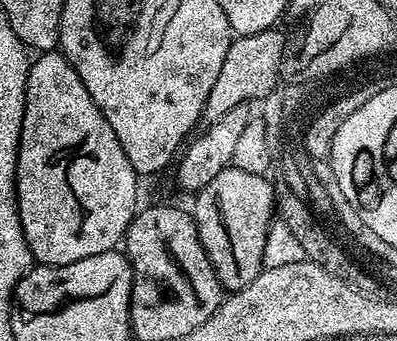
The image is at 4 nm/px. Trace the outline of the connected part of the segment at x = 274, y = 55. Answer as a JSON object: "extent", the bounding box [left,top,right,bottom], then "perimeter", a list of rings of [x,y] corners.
{"extent":[202,34,281,126],"perimeter":[[[261,34],[237,36],[226,51],[226,59],[222,59],[222,71],[218,71],[218,79],[214,79],[214,87],[210,87],[210,95],[206,99],[206,107],[202,118],[205,126],[210,126],[226,111],[245,103],[259,103],[261,93],[266,93],[269,86],[277,83],[281,73],[281,50],[272,45],[260,45]]]}

